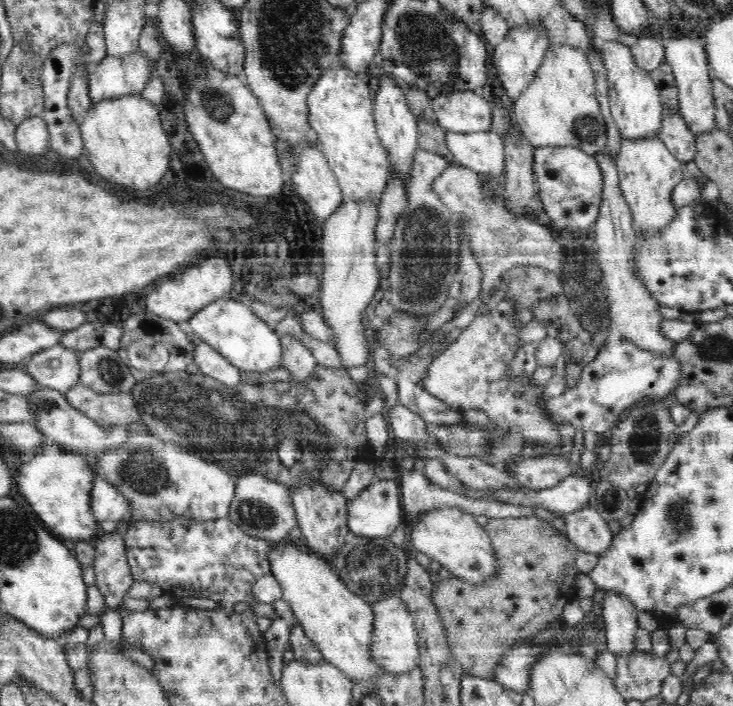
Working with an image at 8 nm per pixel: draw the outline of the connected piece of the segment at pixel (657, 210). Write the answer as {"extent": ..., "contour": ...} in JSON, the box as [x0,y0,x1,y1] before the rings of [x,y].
{"extent":[615,135,682,233],"contour":[[[658,135],[648,138],[623,138],[617,150],[615,164],[620,188],[630,203],[638,233],[644,230],[662,228],[675,213],[670,195],[672,189],[682,180],[682,162],[677,160]]]}

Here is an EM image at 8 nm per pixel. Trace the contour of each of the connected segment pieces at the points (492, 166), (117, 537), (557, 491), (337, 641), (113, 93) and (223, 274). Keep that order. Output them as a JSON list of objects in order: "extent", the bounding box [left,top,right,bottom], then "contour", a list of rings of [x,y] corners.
[{"extent":[444,127,505,177],"contour":[[[492,127],[489,132],[478,133],[456,133],[444,129],[444,140],[450,155],[452,156],[453,168],[463,165],[471,170],[474,170],[478,174],[487,175],[493,174],[495,177],[502,177],[504,174],[504,162],[505,162],[505,143],[492,132]]]},{"extent":[92,520,136,610],"contour":[[[128,520],[120,521],[92,541],[94,585],[100,590],[105,605],[113,610],[122,604],[122,599],[136,582],[126,554],[128,528]]]},{"extent":[487,474,592,512],"contour":[[[576,474],[568,476],[564,482],[560,482],[556,488],[552,488],[552,490],[548,490],[546,492],[535,492],[534,490],[529,490],[522,487],[522,492],[487,492],[492,494],[495,500],[499,500],[500,502],[504,502],[510,505],[516,505],[520,507],[543,507],[550,511],[554,512],[574,512],[580,510],[580,508],[584,508],[588,505],[588,498],[590,498],[590,494],[592,494],[591,484],[588,480],[583,476],[580,477]]]},{"extent":[267,539,380,681],"contour":[[[288,539],[267,542],[267,558],[274,580],[278,582],[278,588],[282,590],[281,600],[292,611],[292,617],[296,622],[302,623],[306,635],[315,641],[326,661],[335,664],[344,671],[352,681],[369,681],[374,675],[380,673],[375,664],[369,662],[370,634],[372,634],[372,610],[371,606],[364,603],[358,596],[354,596],[338,574],[331,567],[329,558],[321,556],[308,548],[304,543],[297,543]]]},{"extent":[90,46,158,103],"contour":[[[139,46],[120,56],[107,54],[90,74],[93,103],[106,98],[142,93],[157,72],[158,58],[150,57]]]},{"extent":[146,258,233,326],"contour":[[[212,258],[208,264],[200,264],[200,268],[192,268],[188,272],[184,272],[184,276],[178,276],[170,282],[160,284],[146,298],[146,311],[147,314],[162,320],[170,320],[170,322],[181,326],[194,320],[200,312],[204,311],[204,308],[208,308],[216,300],[223,300],[226,294],[231,295],[232,290],[233,278],[228,266],[224,264],[224,260]]]}]

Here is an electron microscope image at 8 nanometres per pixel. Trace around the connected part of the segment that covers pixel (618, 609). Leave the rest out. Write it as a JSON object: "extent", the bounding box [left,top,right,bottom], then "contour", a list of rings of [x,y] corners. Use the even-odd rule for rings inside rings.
{"extent":[602,591,641,656],"contour":[[[607,591],[602,598],[608,651],[614,656],[628,656],[634,648],[634,636],[641,610],[624,594]]]}

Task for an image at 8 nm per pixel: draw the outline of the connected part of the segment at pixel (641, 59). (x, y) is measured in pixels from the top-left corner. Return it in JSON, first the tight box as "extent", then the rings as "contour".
{"extent":[630,33,665,72],"contour":[[[663,33],[642,35],[639,39],[631,41],[630,47],[636,57],[636,63],[644,70],[653,72],[665,63]]]}

